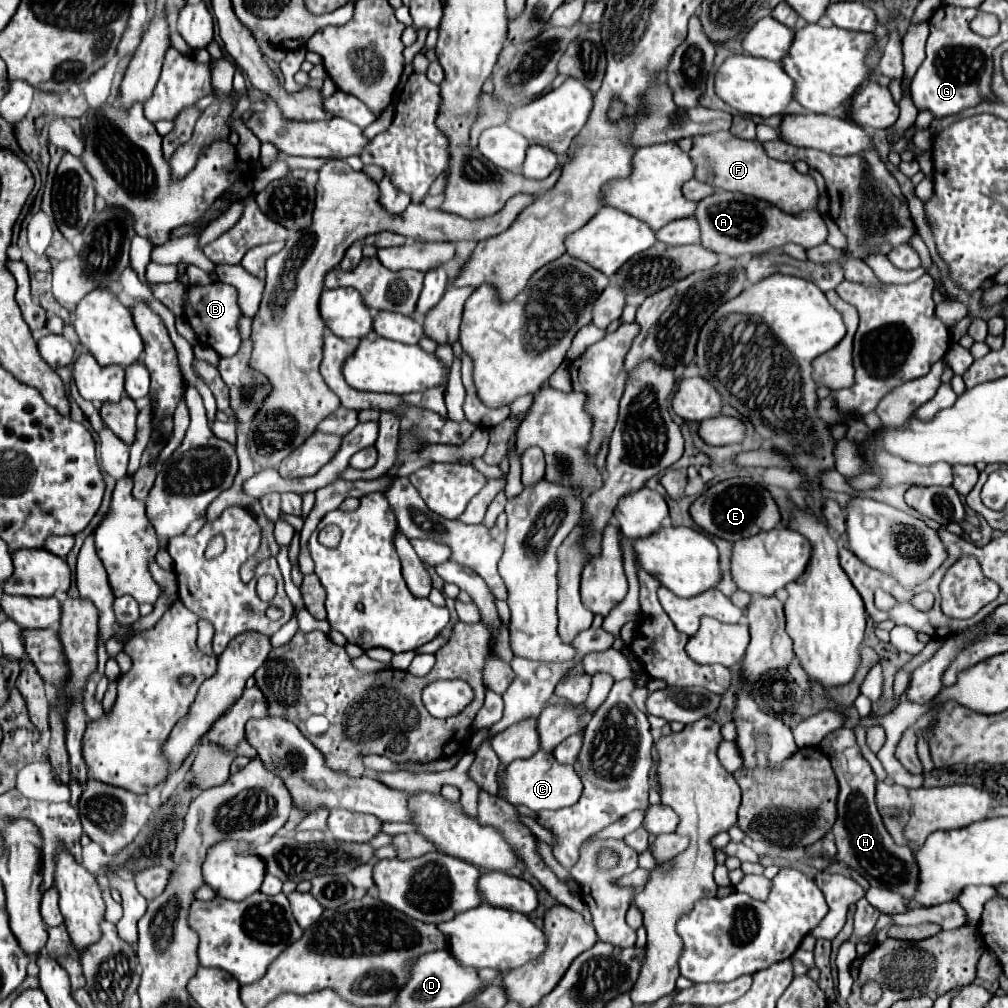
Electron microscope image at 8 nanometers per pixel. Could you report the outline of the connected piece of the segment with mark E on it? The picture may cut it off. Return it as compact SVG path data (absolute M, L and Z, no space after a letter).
M731 478L713 484L691 504L689 514L695 520L695 524L703 528L707 534L725 538L729 542L755 536L759 532L769 532L781 520L771 494L751 478Z

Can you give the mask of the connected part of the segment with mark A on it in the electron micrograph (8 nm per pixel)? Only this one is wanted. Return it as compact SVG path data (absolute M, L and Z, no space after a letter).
M717 190L717 194L711 194L697 204L695 218L701 226L703 248L725 256L765 254L767 250L783 246L787 242L799 244L803 248L813 248L823 244L827 238L827 226L815 210L813 212L805 210L803 214L793 216L793 214L785 214L775 206L763 208L763 200L753 200L751 196L745 196L741 192L733 194L733 192Z

